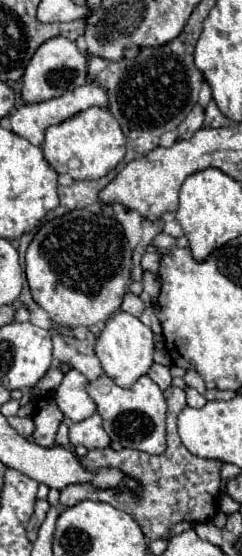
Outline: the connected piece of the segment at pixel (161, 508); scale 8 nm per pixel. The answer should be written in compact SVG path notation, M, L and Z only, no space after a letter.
M170 386L166 392L166 402L168 402L168 412L166 412L166 442L168 448L160 456L150 456L138 450L122 448L122 450L112 450L112 448L102 448L102 450L90 450L82 458L82 466L88 470L98 470L98 468L120 468L128 476L136 478L142 482L142 490L134 492L116 492L116 490L94 490L90 484L80 484L80 486L66 486L60 492L60 504L64 506L74 506L82 500L96 500L96 502L108 502L124 512L128 512L142 528L144 536L148 540L156 538L168 538L170 528L176 522L188 520L188 522L210 522L214 514L218 512L218 492L220 492L220 468L222 462L218 460L204 460L194 454L190 454L184 444L178 438L176 432L176 418L178 414L186 408L186 394L182 388Z

